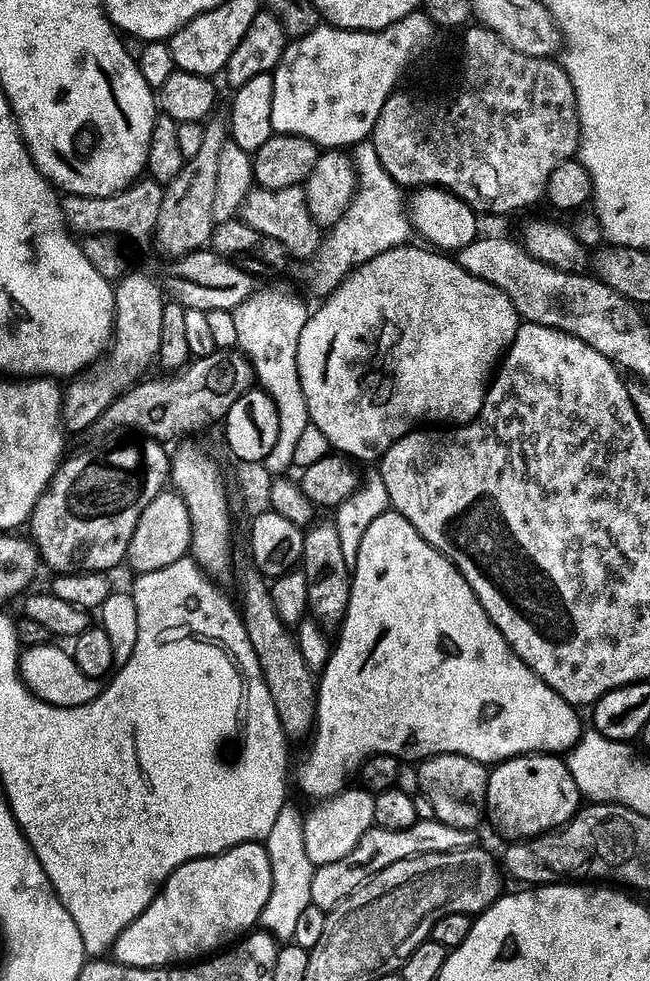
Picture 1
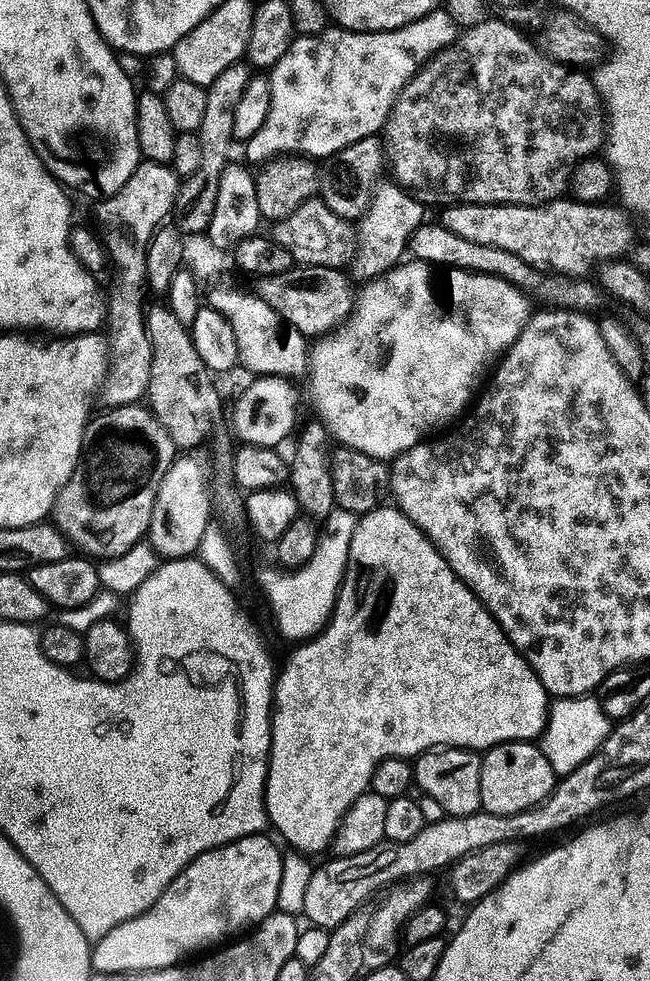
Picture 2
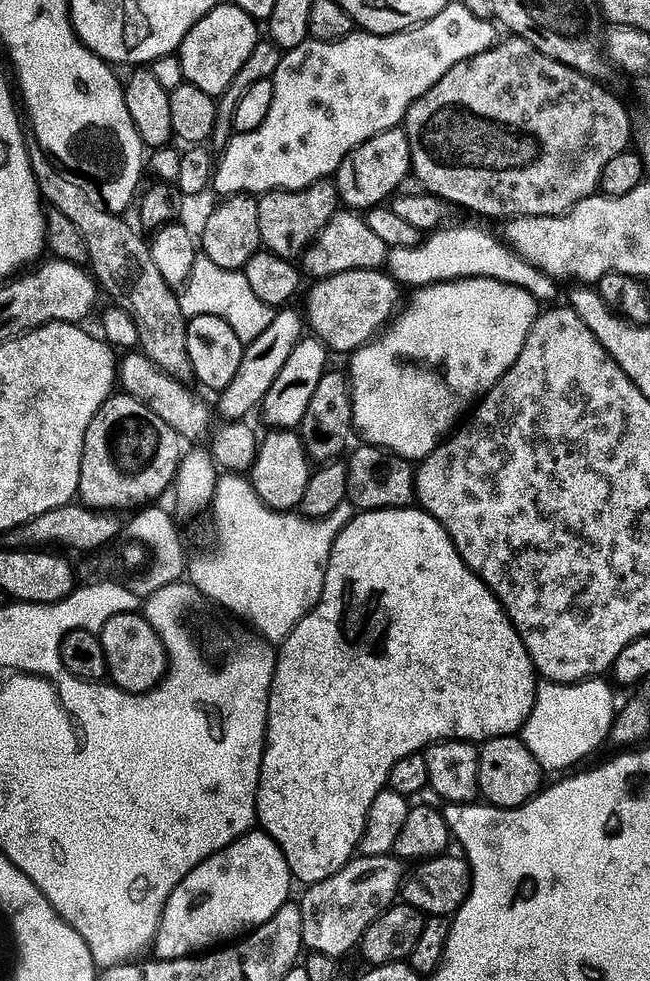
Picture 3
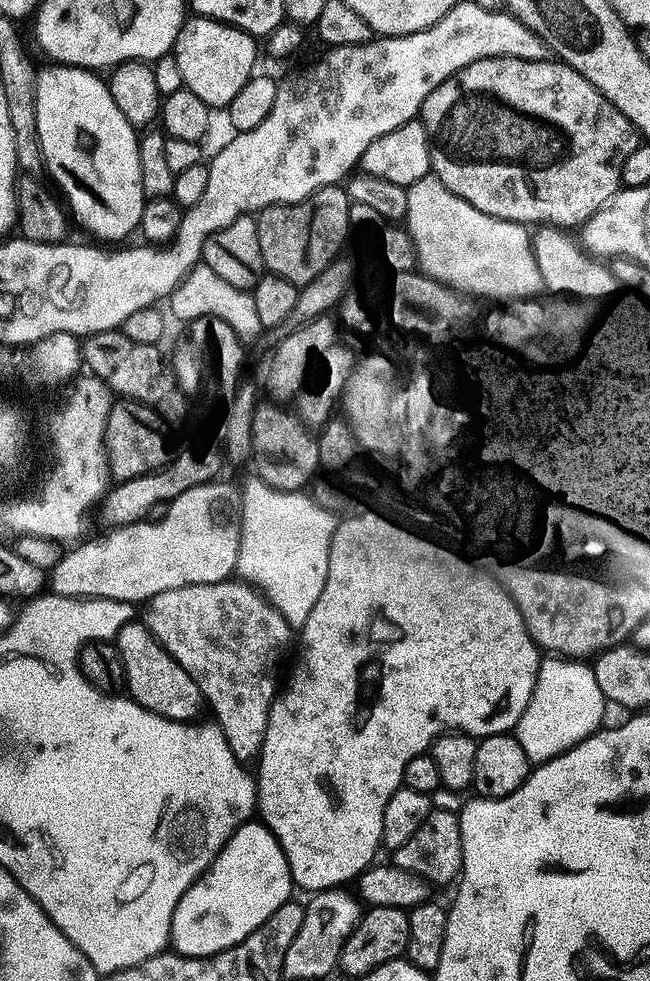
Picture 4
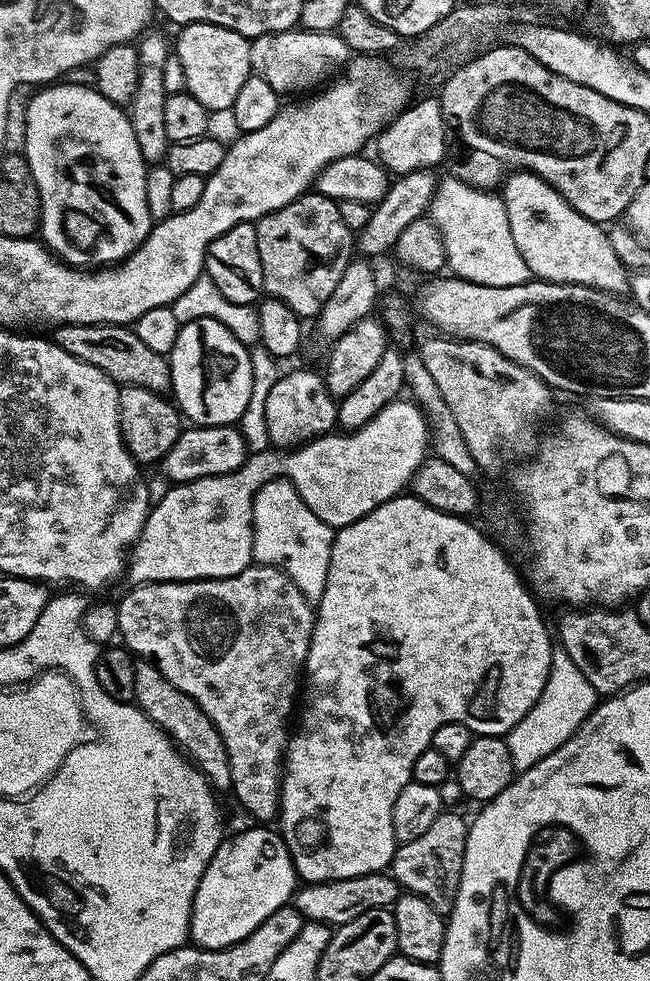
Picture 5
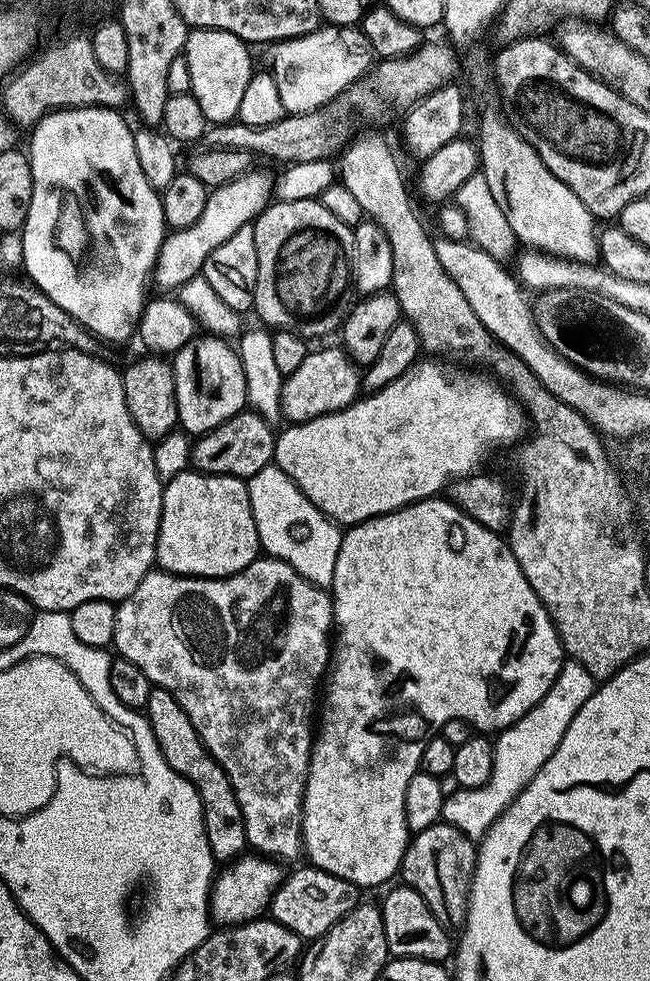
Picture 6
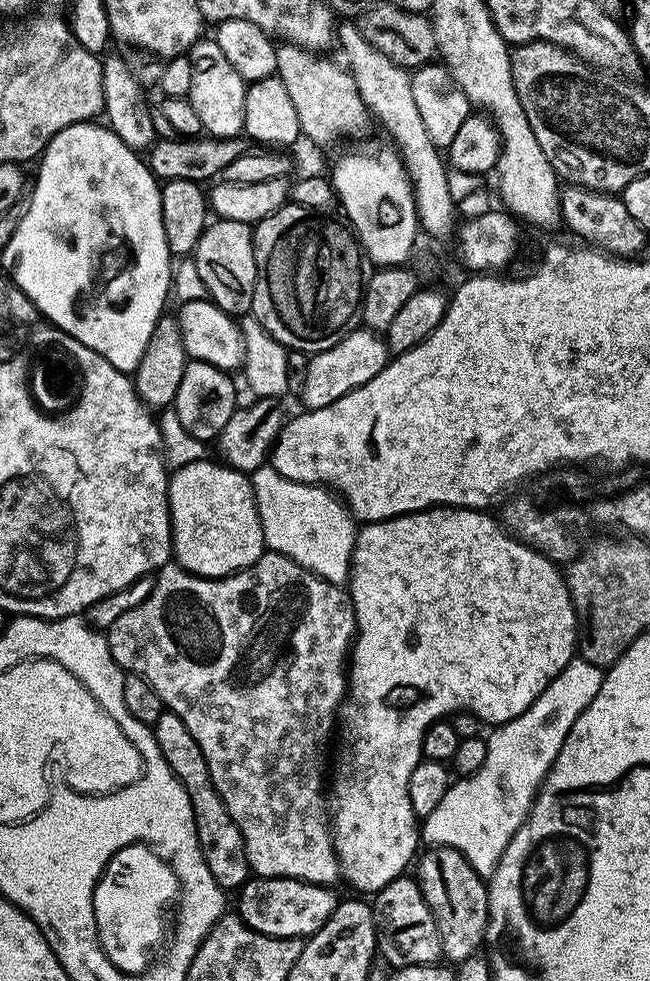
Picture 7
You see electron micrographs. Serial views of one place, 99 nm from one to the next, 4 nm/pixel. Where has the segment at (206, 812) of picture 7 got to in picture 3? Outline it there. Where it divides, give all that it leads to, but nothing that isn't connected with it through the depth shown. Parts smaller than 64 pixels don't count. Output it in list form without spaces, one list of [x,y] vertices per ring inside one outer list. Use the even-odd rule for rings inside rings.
[[[136,610],[114,614],[114,618],[100,628],[98,635],[106,656],[107,679],[115,687],[132,696],[144,696],[164,681],[168,673],[166,646],[144,614]]]

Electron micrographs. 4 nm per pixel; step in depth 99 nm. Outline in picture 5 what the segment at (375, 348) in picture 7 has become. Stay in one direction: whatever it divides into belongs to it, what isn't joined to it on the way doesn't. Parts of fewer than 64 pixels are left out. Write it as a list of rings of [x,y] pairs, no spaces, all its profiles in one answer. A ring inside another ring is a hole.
[[[292,372],[281,375],[266,401],[266,426],[272,438],[281,436],[288,446],[300,446],[309,438],[327,436],[337,427],[338,400],[328,391],[325,377],[316,372]]]

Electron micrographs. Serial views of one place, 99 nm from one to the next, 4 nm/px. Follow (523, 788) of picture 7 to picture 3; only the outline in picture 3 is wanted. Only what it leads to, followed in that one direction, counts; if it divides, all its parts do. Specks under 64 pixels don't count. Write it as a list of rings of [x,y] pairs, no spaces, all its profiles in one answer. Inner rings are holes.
[[[604,678],[586,680],[583,684],[544,682],[539,685],[536,705],[532,716],[524,724],[522,739],[540,765],[547,765],[547,760],[552,755],[564,755],[570,763],[576,764],[583,756],[590,755],[595,748],[602,747],[604,740],[606,744],[610,736],[610,717],[614,712],[614,707],[612,708],[611,702],[608,701],[612,696],[611,687],[613,688],[613,685]],[[559,728],[581,728],[581,732],[574,733],[572,740],[568,736],[559,740],[558,737],[552,736],[552,732],[558,731]],[[572,744],[576,748],[572,748]]]

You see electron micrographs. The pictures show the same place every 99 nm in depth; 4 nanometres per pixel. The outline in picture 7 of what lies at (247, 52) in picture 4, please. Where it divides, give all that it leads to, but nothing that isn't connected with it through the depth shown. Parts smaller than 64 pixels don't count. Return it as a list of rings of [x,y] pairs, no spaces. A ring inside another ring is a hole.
[[[201,38],[192,47],[190,59],[194,66],[194,86],[188,99],[192,101],[198,118],[202,118],[204,132],[213,140],[235,140],[245,135],[246,94],[249,85],[230,64],[215,39]]]

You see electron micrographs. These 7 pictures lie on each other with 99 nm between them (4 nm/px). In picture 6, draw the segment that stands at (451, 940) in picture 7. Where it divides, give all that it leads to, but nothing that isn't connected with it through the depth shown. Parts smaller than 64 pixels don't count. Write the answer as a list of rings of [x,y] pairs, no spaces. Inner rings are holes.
[[[443,822],[417,833],[404,855],[400,875],[403,883],[422,894],[439,924],[450,932],[461,931],[468,920],[469,898],[478,856],[475,841],[452,824]]]

